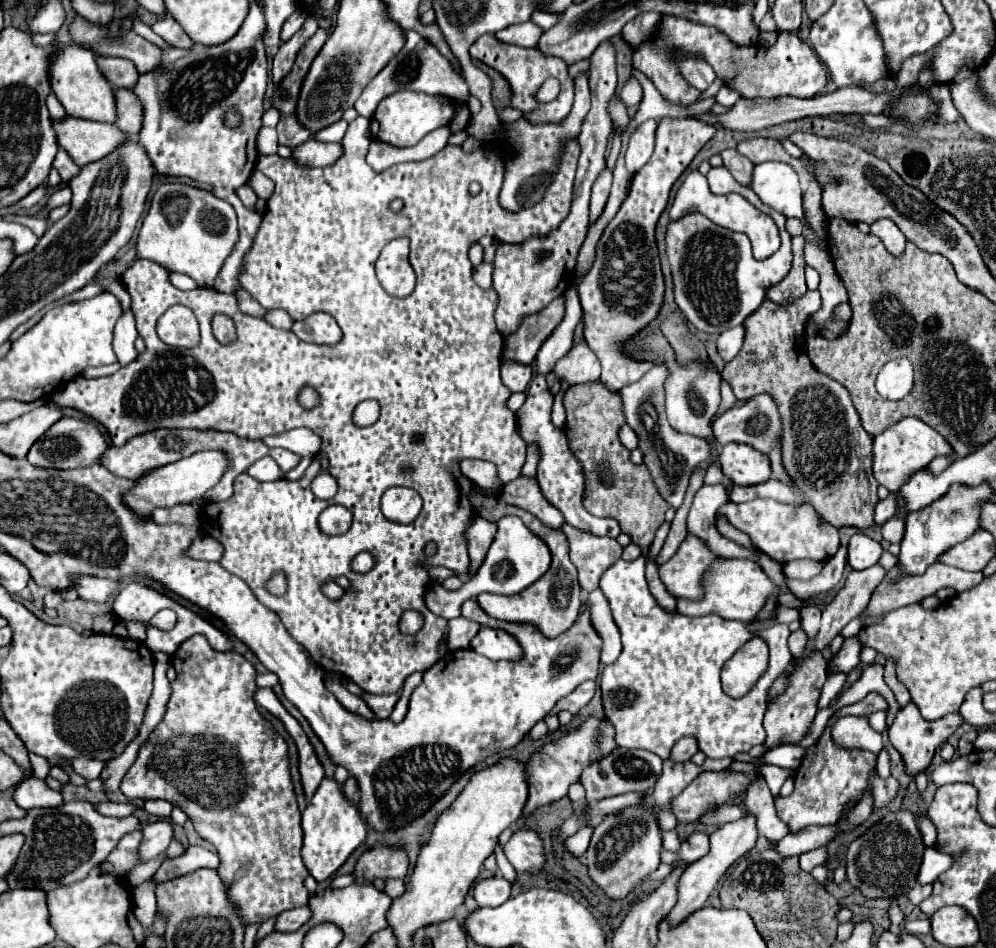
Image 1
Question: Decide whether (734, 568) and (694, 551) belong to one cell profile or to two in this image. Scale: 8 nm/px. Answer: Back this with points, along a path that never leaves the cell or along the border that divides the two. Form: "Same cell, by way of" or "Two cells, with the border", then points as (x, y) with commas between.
Two cells, with the border (677, 598), (686, 597), (686, 599), (693, 600), (702, 598), (701, 580), (703, 574), (706, 572), (709, 564), (717, 560), (717, 556)

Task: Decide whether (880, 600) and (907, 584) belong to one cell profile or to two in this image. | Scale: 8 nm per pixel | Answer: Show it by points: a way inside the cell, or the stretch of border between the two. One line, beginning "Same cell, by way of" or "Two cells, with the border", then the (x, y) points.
Same cell, by way of (893, 590)

